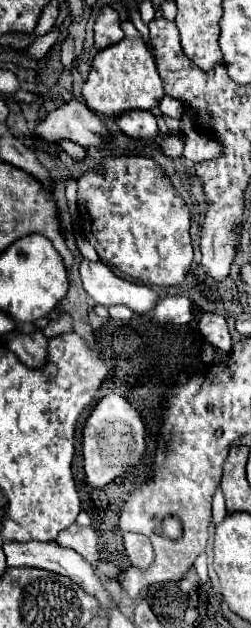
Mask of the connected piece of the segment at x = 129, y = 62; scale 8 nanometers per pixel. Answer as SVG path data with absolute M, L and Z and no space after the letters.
M123 21L121 29L123 29L125 37L119 43L109 45L107 49L101 49L95 55L89 79L85 81L85 87L83 87L85 105L89 109L109 115L109 117L121 115L131 109L147 109L149 111L149 109L157 107L165 95L163 79L159 77L159 73L155 69L153 57L141 37L141 33L135 29L135 25L131 21Z

